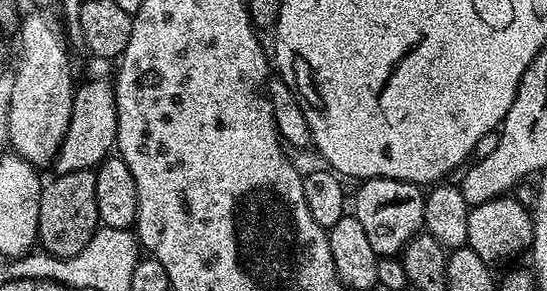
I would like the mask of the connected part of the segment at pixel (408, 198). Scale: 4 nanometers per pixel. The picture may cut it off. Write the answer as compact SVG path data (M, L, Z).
M367 178L357 190L355 216L363 224L363 233L379 256L397 256L412 238L422 233L425 224L426 191L418 183L394 178Z

